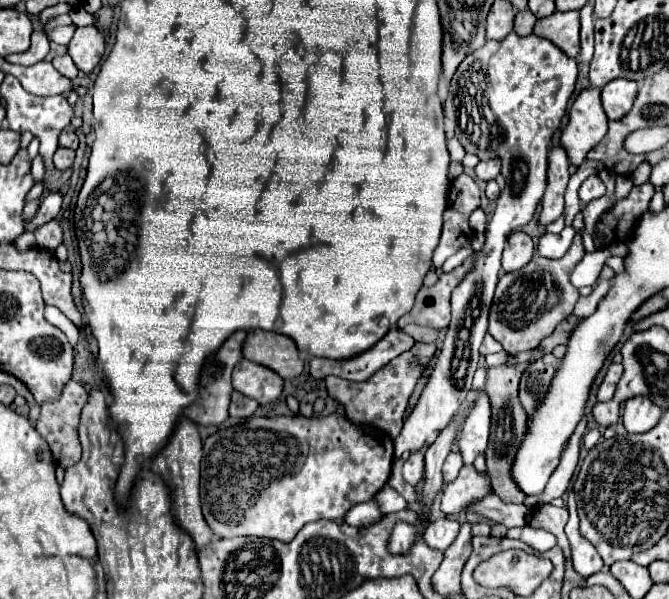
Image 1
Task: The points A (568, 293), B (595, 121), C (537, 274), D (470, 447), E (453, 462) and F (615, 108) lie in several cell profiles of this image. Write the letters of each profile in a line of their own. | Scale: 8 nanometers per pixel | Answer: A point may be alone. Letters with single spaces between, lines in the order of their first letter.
A C
B
D
E
F

